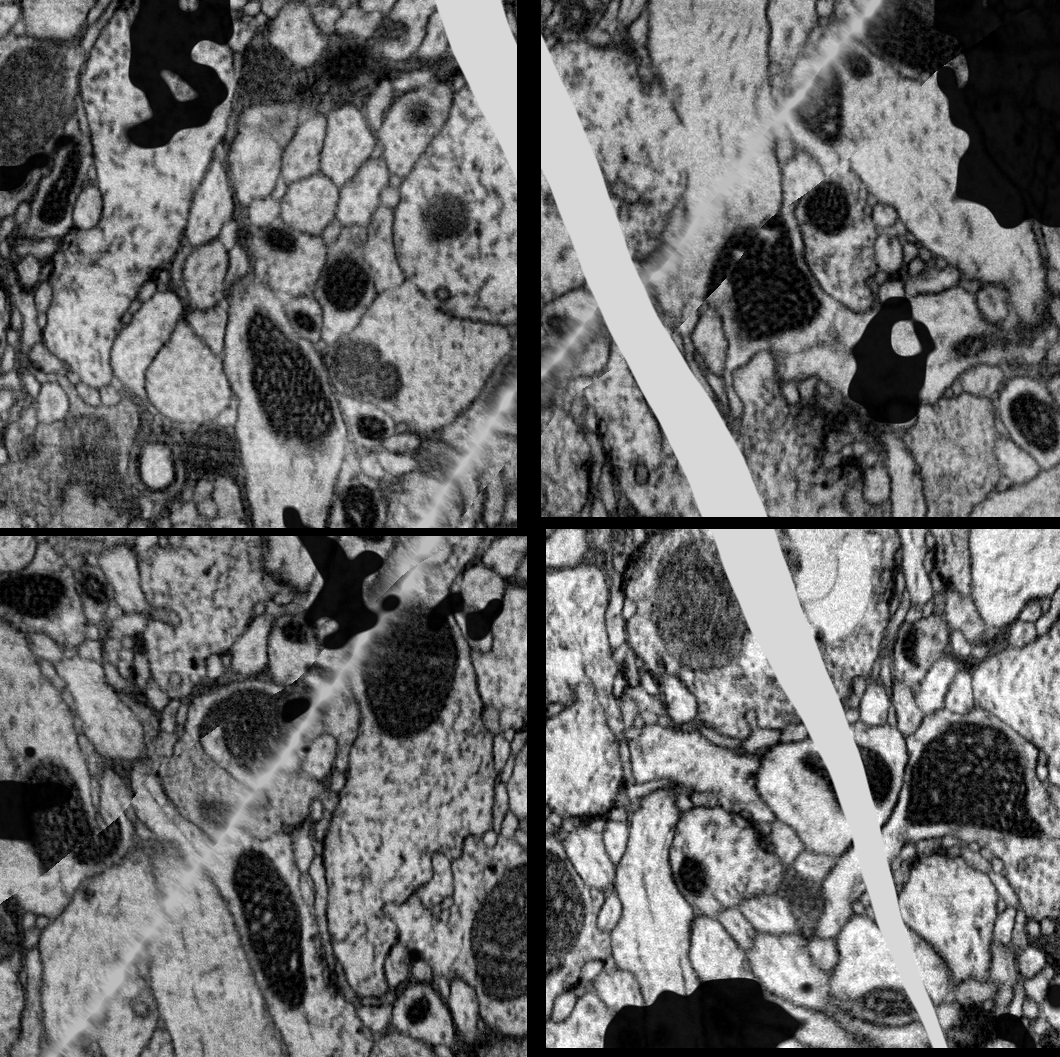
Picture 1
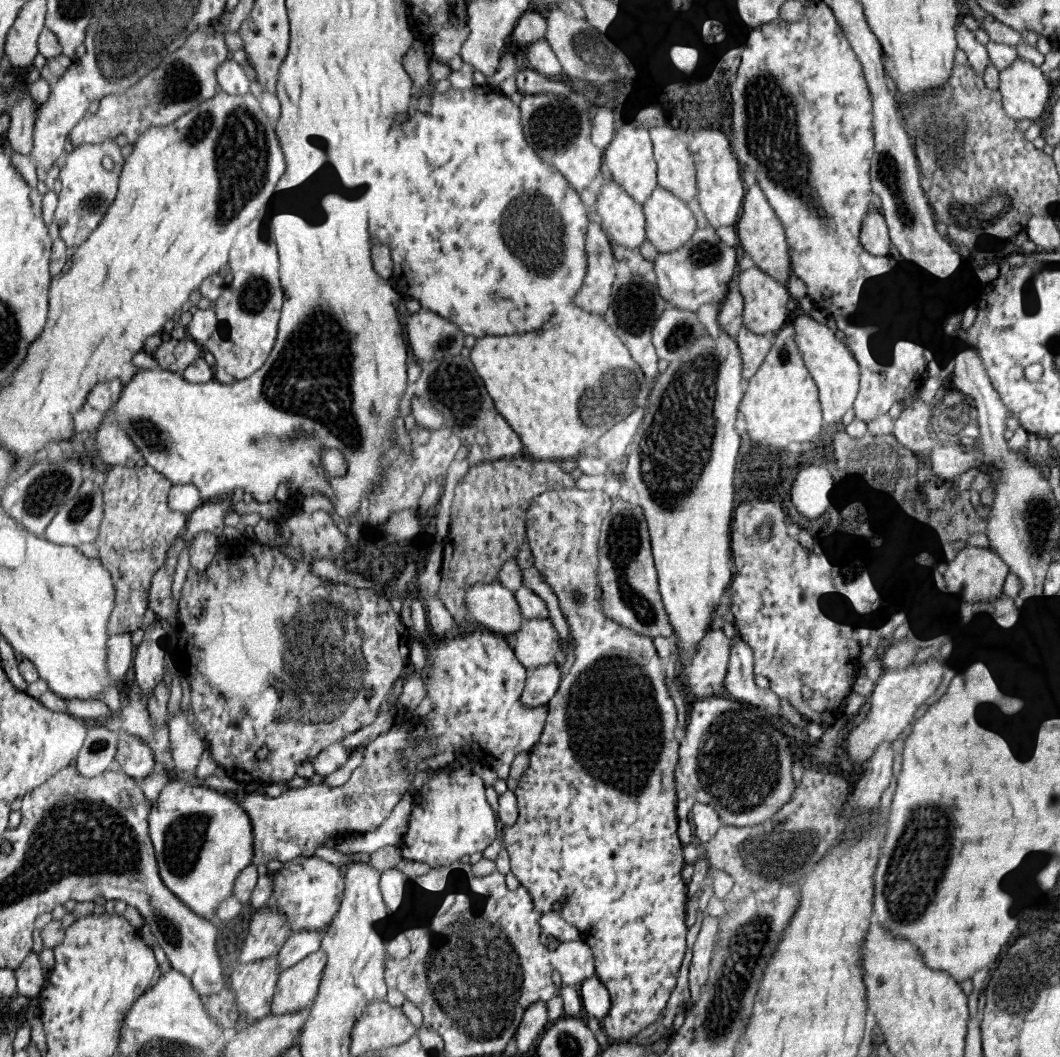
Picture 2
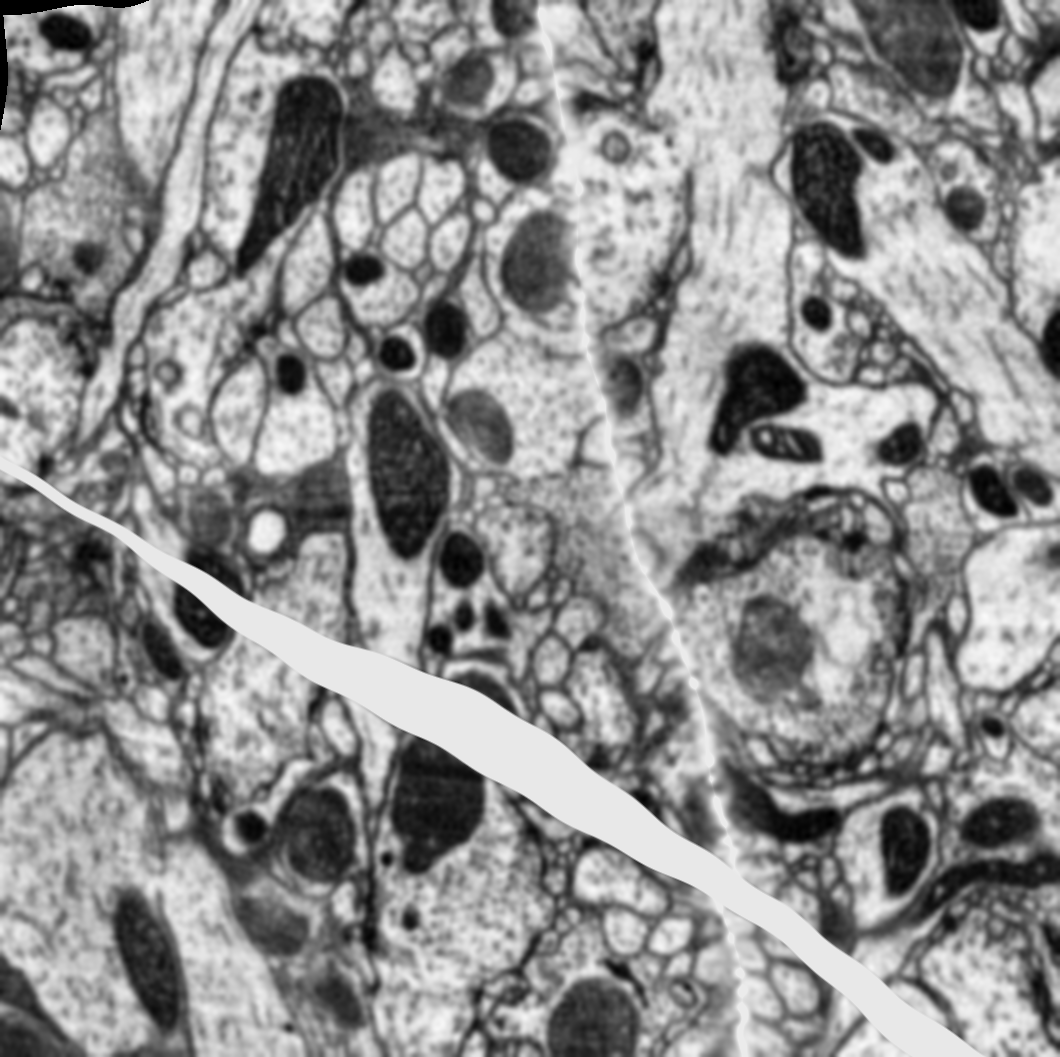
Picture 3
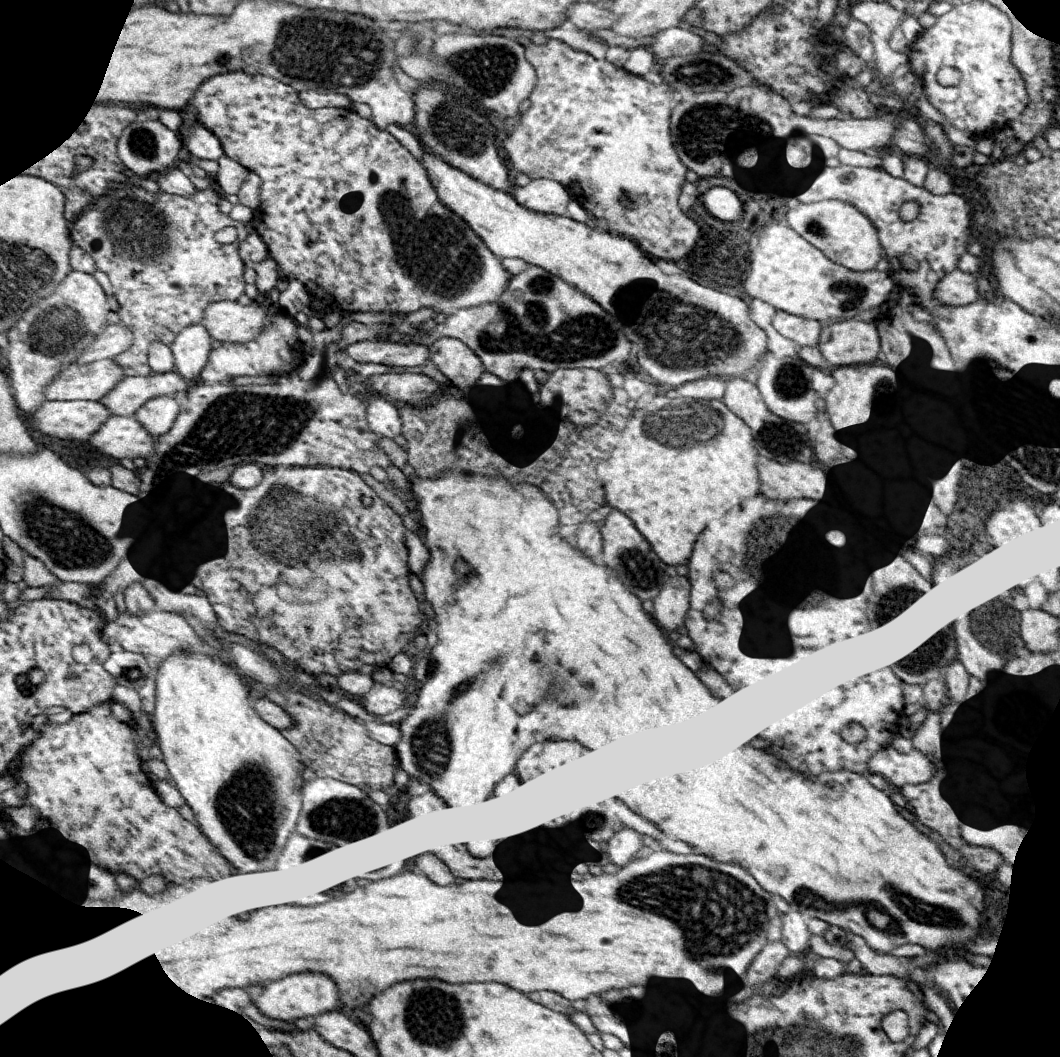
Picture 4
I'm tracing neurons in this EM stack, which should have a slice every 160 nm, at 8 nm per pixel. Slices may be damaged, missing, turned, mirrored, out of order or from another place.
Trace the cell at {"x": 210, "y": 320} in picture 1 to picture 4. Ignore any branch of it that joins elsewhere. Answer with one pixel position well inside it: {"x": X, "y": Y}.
{"x": 807, "y": 333}

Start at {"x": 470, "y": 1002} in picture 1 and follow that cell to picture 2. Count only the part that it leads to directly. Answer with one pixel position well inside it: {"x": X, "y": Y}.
{"x": 534, "y": 1020}

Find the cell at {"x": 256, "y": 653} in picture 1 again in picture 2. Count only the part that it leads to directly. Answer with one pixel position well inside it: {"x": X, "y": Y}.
{"x": 738, "y": 682}

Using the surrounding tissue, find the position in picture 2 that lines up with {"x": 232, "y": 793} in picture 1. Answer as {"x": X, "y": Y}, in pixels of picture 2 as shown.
{"x": 767, "y": 832}

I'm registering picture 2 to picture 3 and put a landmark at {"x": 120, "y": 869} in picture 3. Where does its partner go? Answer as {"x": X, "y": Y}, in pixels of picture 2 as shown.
{"x": 949, "y": 798}

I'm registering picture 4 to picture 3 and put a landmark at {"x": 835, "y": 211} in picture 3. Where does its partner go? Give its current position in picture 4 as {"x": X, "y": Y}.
{"x": 681, "y": 899}

